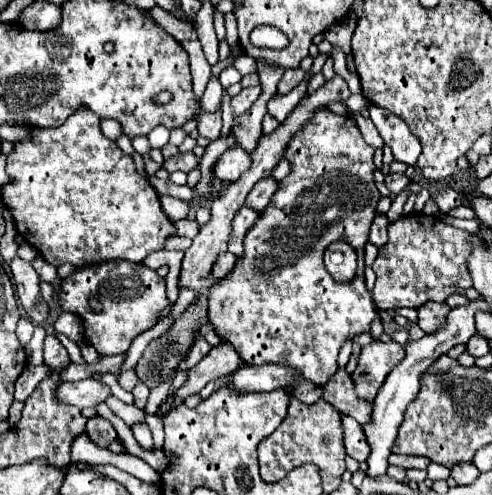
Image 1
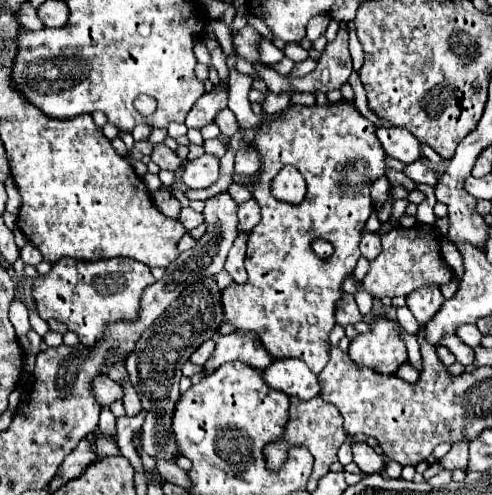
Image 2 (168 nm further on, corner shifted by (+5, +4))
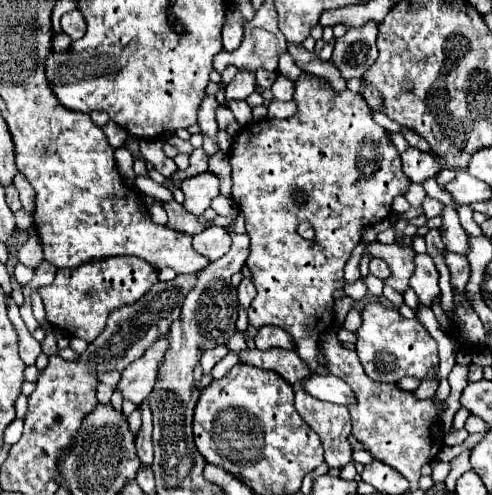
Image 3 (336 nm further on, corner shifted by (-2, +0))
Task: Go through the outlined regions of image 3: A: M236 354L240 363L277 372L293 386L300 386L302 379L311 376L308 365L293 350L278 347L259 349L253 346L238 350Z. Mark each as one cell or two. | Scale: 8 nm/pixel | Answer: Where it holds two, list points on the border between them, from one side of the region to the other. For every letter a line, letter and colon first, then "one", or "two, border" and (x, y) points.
A: one

